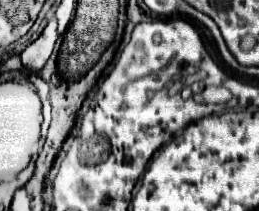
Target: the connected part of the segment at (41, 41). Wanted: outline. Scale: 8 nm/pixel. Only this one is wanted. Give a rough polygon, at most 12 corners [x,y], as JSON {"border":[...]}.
{"border":[[56,19],[20,53],[24,71],[38,73],[58,39]]}

